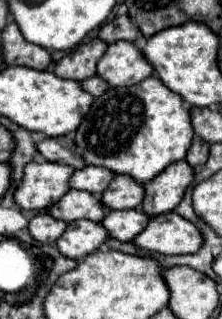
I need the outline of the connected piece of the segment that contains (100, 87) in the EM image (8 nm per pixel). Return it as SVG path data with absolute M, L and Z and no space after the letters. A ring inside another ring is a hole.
M92 77L92 79L86 79L84 83L82 83L82 87L88 91L88 93L92 93L94 97L100 97L106 89L108 89L108 85L106 85L106 81L102 79L102 77Z

